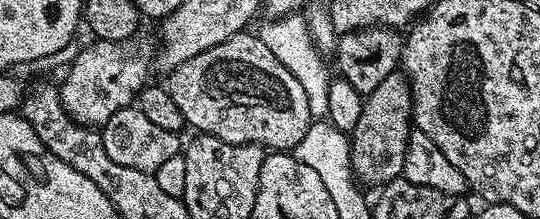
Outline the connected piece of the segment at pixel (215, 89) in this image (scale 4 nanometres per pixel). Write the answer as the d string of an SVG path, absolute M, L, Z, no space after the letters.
M244 31L233 35L229 39L225 39L225 43L217 43L217 47L213 47L208 53L193 55L193 59L185 59L185 63L181 63L176 69L170 70L166 74L166 77L166 91L173 97L173 103L181 111L186 124L190 128L195 128L195 131L199 133L207 133L210 137L216 137L225 143L233 143L234 145L261 145L267 151L291 151L301 141L309 122L312 120L309 103L306 101L306 95L302 92L301 83L287 69L283 68L277 56L273 55L273 52L269 51L268 47L265 47L265 43L260 41L259 37L254 32L251 33L251 31Z

